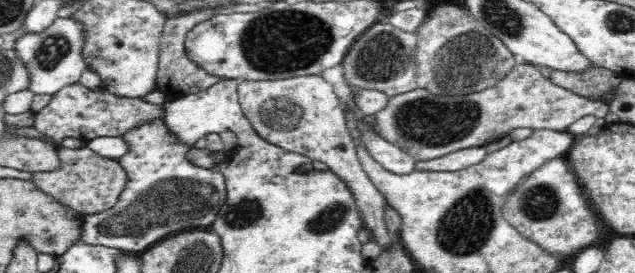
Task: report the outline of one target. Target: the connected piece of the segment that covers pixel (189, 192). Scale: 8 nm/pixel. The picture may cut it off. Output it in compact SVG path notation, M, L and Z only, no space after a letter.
M165 104L159 105L163 114L153 120L143 120L139 126L133 126L123 134L123 141L127 144L127 152L117 158L119 165L127 173L127 182L123 186L121 194L110 209L94 214L90 218L84 216L82 242L93 246L103 245L109 248L119 249L136 254L147 250L157 242L185 230L205 228L209 225L219 212L226 198L226 178L219 170L206 170L197 166L188 157L193 146L185 145L166 124Z

